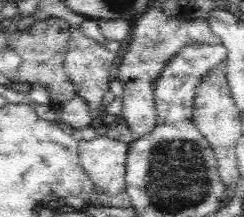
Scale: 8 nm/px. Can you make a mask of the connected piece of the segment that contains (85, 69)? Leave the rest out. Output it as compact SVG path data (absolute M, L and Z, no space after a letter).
M79 28L71 29L68 53L66 54L63 68L69 76L69 81L74 85L74 90L90 105L93 117L97 117L98 108L108 91L108 77L115 70L119 54L111 53L101 47L97 41L85 36Z

